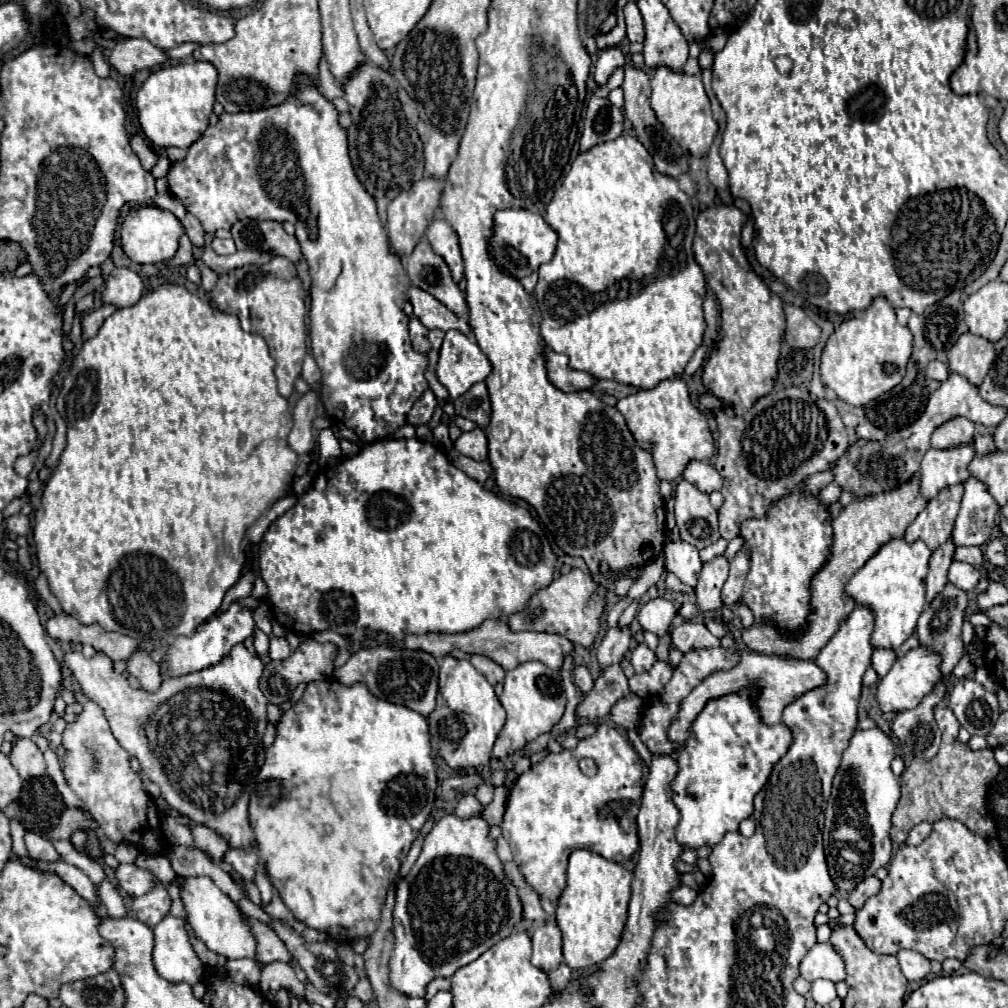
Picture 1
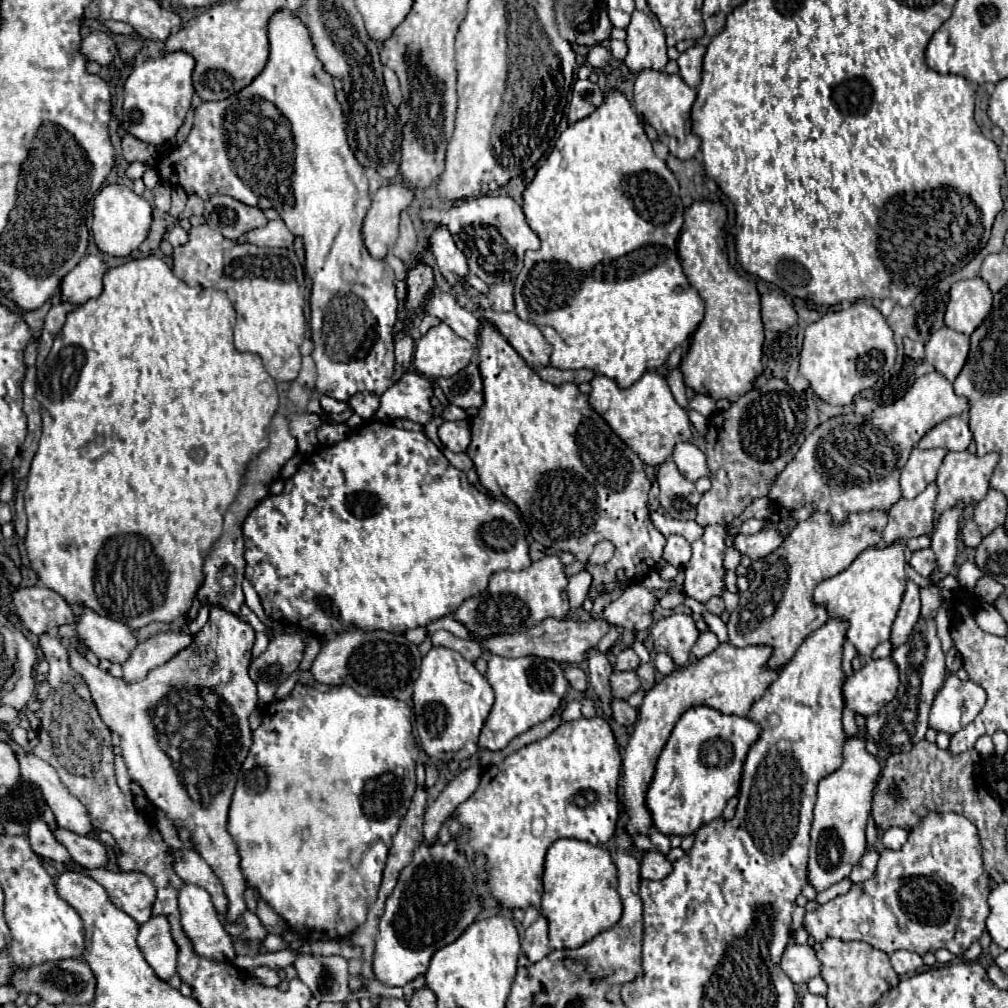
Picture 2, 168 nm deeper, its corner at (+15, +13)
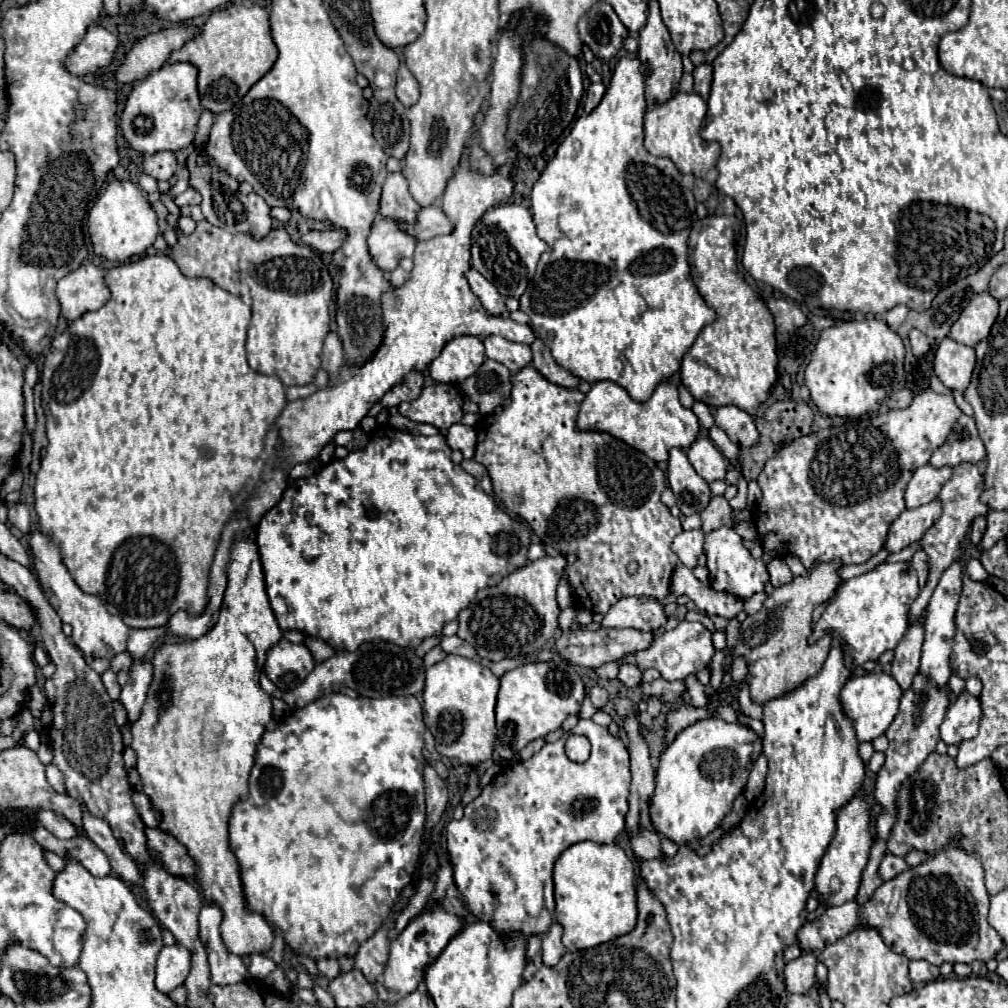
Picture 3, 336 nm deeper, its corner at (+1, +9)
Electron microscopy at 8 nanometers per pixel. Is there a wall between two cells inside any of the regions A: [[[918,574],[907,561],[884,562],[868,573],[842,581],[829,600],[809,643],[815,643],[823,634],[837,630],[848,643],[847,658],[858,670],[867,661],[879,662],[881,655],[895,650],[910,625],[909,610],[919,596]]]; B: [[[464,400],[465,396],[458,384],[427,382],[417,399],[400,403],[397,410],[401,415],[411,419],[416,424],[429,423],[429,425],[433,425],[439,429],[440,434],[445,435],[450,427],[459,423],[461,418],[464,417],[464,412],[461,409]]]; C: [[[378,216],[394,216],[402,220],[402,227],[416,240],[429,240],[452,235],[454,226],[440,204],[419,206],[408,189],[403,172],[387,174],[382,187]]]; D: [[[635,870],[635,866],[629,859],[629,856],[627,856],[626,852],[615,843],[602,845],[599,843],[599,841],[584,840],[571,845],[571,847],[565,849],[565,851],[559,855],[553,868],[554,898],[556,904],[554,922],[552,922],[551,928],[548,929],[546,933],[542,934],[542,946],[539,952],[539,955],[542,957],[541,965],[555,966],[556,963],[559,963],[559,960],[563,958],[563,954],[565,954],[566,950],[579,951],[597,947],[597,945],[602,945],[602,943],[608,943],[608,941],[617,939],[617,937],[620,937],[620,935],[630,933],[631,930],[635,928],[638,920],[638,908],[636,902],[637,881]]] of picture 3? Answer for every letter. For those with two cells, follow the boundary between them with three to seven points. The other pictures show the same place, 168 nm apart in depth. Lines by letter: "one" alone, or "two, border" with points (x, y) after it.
A: one
B: one
C: two, border (421, 207), (415, 223), (410, 225), (402, 222)
D: two, border (554, 920), (562, 928), (561, 942), (566, 949)

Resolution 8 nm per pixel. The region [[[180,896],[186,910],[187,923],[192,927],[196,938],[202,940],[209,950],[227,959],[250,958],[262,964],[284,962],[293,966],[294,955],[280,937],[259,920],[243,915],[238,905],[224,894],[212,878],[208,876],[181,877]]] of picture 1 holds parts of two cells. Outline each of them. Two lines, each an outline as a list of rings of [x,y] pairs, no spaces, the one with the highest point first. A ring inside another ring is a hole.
[[[208,876],[181,877],[180,896],[186,910],[187,923],[196,938],[202,940],[209,950],[227,959],[256,957],[256,937],[247,915],[243,915],[238,905],[224,894],[212,878]]]
[[[249,919],[252,925],[253,935],[256,937],[256,957],[257,962],[262,964],[271,964],[272,962],[284,962],[293,966],[295,961],[294,955],[289,952],[288,947],[280,937],[266,925],[266,923],[259,922],[259,920]]]

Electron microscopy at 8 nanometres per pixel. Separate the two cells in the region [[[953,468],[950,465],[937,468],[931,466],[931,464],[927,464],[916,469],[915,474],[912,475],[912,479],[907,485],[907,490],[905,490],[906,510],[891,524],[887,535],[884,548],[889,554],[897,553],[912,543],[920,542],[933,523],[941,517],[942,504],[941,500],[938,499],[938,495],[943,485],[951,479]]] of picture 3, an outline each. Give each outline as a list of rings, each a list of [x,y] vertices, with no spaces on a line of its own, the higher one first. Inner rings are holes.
[[[931,464],[918,467],[905,490],[906,509],[915,509],[938,498],[943,485],[951,479],[953,466],[933,467]]]
[[[938,498],[921,507],[906,509],[891,524],[884,548],[889,554],[897,553],[912,543],[920,542],[941,514],[942,504]]]

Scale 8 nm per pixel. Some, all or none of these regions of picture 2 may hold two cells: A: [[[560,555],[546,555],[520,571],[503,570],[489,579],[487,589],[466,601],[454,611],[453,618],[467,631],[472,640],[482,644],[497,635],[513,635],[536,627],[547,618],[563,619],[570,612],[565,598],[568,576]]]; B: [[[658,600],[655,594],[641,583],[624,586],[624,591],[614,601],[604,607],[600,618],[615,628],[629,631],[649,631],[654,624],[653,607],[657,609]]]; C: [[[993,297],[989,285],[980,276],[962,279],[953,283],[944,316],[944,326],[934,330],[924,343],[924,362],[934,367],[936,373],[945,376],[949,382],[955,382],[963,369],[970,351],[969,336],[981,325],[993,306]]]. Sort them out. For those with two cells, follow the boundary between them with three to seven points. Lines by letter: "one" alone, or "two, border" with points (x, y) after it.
A: one
B: one
C: two, border (943, 326), (948, 326), (958, 332), (962, 332), (968, 337)

